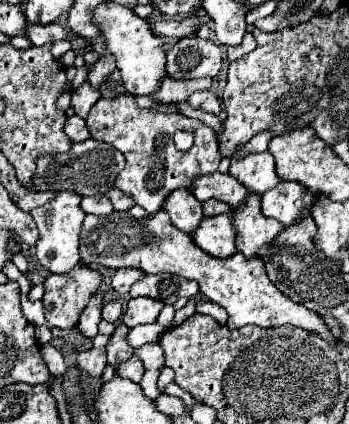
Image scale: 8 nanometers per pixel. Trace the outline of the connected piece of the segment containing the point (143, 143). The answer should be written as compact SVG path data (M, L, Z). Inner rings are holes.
M129 95L99 99L91 107L85 123L93 139L109 143L125 155L125 169L119 173L115 187L127 193L139 207L147 209L149 213L157 213L171 191L179 187L189 189L189 183L193 183L193 179L197 179L199 175L215 173L221 161L217 137L211 127L181 113L159 113L153 109L141 109L135 97ZM181 127L191 127L191 131L195 133L195 145L189 151L177 151L173 143L173 133Z

